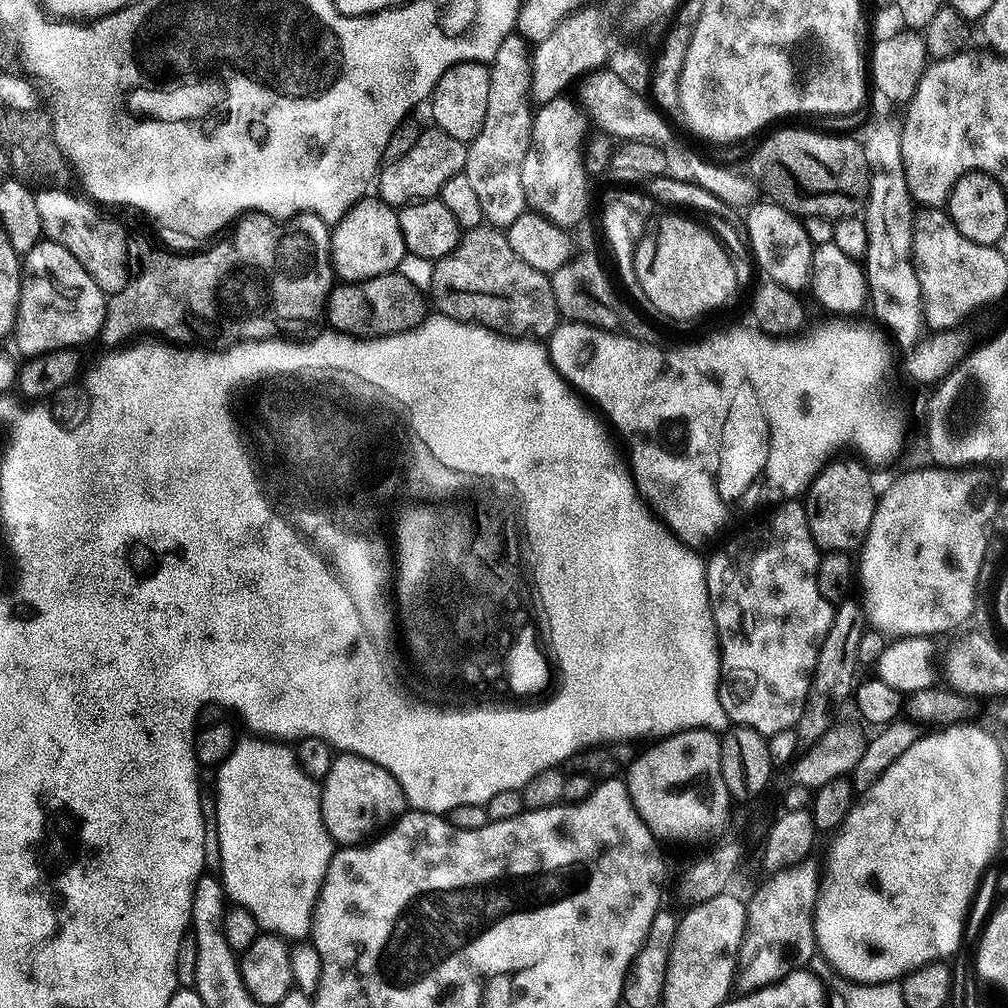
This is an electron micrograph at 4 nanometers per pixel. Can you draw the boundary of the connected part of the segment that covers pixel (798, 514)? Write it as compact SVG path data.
M799 499L785 500L757 528L736 536L706 564L708 603L712 605L712 621L716 624L720 650L720 701L729 721L742 728L752 728L765 738L778 730L795 728L806 698L818 650L830 630L834 605L818 590L816 571L822 552L810 534L808 515Z

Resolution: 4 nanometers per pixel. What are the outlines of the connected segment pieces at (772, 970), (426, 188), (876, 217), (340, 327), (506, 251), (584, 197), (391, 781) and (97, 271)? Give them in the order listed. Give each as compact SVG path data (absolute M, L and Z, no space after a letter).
M809 858L798 862L789 868L783 868L771 873L768 881L753 894L747 897L746 930L740 947L740 957L736 960L735 987L741 993L757 992L759 988L768 988L776 984L786 974L803 969L817 955L816 935L814 934L814 910L816 909L816 895L820 889L821 865Z
M428 126L423 129L418 142L406 154L389 159L378 173L379 199L393 206L413 204L416 200L431 200L439 197L442 186L450 178L461 175L466 162L468 144L458 138L450 138L441 128Z
M866 140L861 144L871 174L868 200L862 214L867 234L864 269L868 282L868 304L900 343L912 346L921 335L923 296L912 260L916 214L912 212L914 201L906 184L901 140Z
M403 271L387 272L378 278L366 278L353 284L340 282L332 289L326 305L326 320L338 332L373 340L379 336L402 334L424 320L425 293L404 277Z
M491 226L467 229L461 235L458 246L433 263L430 300L436 303L435 311L441 316L480 324L491 332L513 338L547 338L558 323L556 299L549 273L534 270L534 266L522 262L522 258L510 250L507 235L501 229Z
M561 95L539 105L532 118L532 141L526 150L526 158L522 162L522 186L524 187L524 202L531 211L544 216L551 224L565 230L572 230L575 224L584 220L588 212L588 183L590 177L584 169L584 142L590 132L588 116L578 107L575 99L567 100L567 95Z
M349 752L333 755L330 774L326 774L320 784L320 805L322 806L322 822L332 841L340 846L356 846L375 837L377 833L387 829L393 821L403 816L406 811L404 791L394 778L394 774L370 762L367 756L355 756Z
M55 186L45 187L36 192L38 202L38 218L42 218L42 230L47 239L58 242L58 246L66 246L78 262L98 282L100 289L105 294L122 291L130 279L130 261L128 258L129 233L124 233L124 228L116 220L103 216L91 199L79 200L79 195L68 190L61 190Z

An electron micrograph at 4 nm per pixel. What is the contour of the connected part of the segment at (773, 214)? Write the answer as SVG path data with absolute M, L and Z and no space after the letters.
M757 202L747 209L748 244L756 264L767 279L786 286L792 292L803 293L812 278L813 244L806 234L801 217L787 212L784 205L775 202Z

